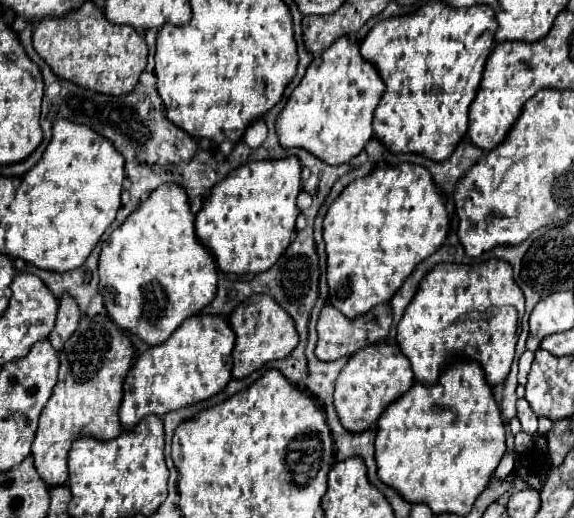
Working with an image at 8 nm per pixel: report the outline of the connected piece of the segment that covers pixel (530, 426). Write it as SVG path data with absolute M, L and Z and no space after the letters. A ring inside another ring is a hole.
M517 400L517 418L521 420L521 426L527 434L537 432L537 416L531 410L531 406L527 404L527 400Z

